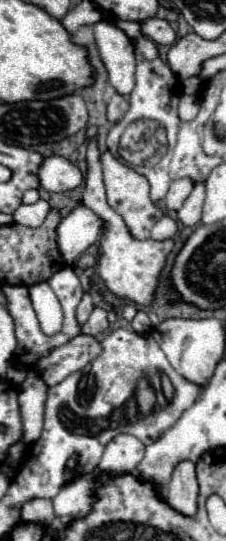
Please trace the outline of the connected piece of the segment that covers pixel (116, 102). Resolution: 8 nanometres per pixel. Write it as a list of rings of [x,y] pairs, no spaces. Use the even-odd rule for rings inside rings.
[[[114,94],[108,102],[108,120],[114,120],[114,122],[120,120],[126,114],[126,110],[128,110],[128,100],[120,94]]]

